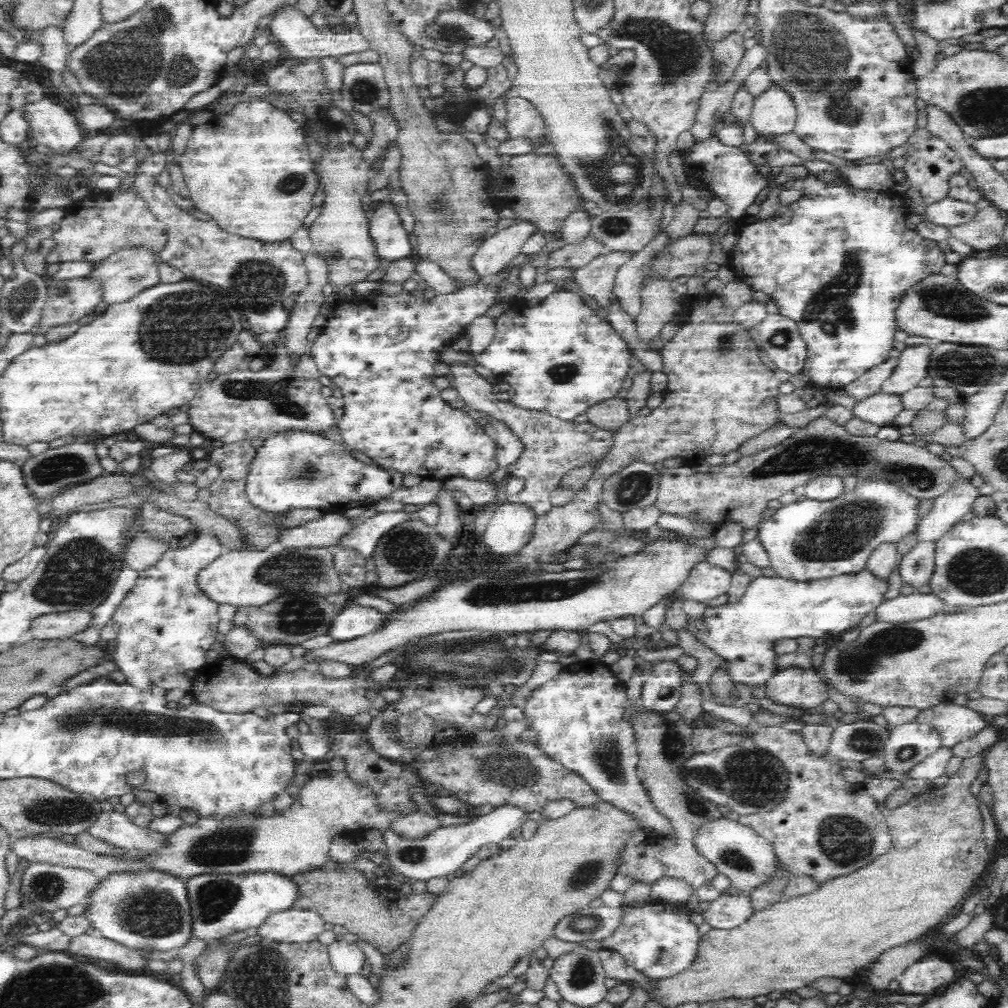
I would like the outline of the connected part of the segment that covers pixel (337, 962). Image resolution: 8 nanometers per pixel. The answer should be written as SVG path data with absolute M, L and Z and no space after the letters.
M336 940L327 946L332 968L341 975L360 974L366 957L356 943Z

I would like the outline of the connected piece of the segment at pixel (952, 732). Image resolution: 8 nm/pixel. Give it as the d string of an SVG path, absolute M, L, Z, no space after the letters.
M952 702L938 703L932 708L920 711L915 721L936 730L941 746L948 748L978 734L988 725L979 712Z

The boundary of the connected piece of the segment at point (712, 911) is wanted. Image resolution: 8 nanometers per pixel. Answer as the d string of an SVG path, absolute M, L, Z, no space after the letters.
M739 892L738 894L732 894L732 896L721 894L710 903L708 909L701 915L712 929L731 929L746 922L754 911L749 895Z

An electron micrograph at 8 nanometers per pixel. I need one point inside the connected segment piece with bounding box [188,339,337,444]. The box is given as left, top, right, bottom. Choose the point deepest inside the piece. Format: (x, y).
(242, 404)

